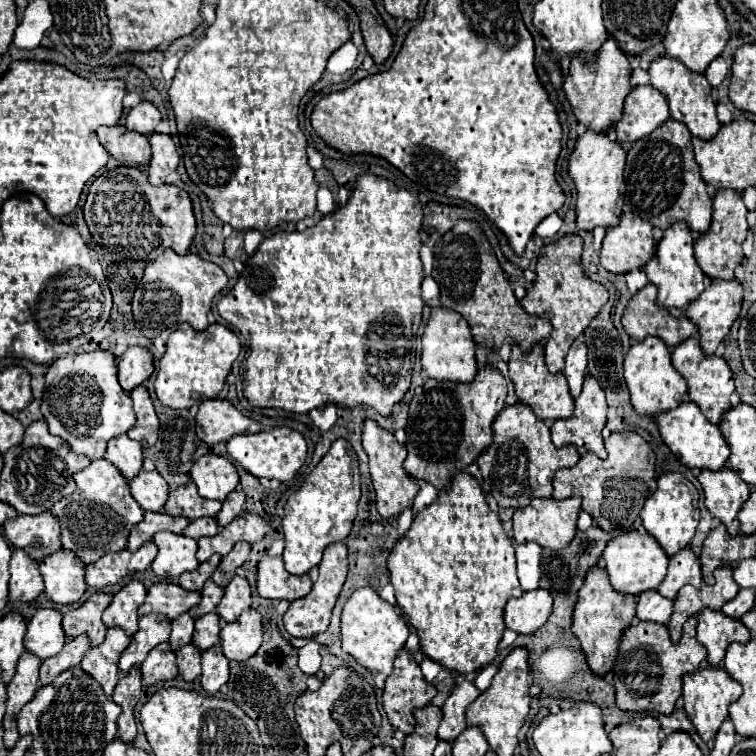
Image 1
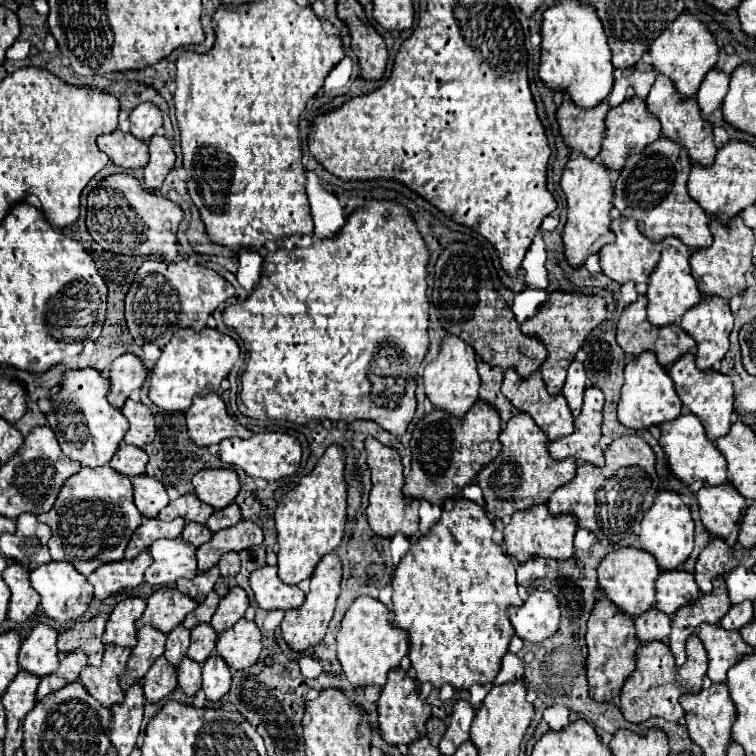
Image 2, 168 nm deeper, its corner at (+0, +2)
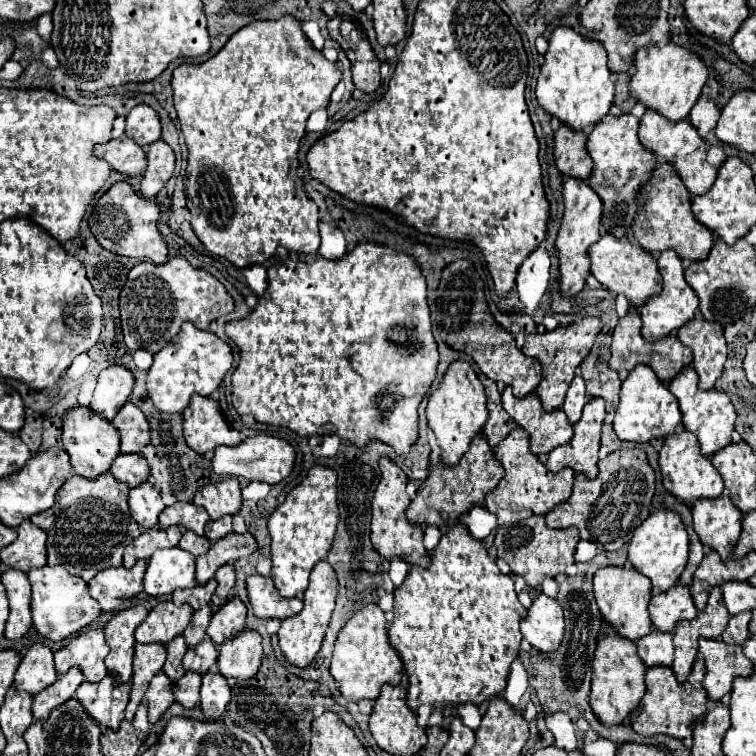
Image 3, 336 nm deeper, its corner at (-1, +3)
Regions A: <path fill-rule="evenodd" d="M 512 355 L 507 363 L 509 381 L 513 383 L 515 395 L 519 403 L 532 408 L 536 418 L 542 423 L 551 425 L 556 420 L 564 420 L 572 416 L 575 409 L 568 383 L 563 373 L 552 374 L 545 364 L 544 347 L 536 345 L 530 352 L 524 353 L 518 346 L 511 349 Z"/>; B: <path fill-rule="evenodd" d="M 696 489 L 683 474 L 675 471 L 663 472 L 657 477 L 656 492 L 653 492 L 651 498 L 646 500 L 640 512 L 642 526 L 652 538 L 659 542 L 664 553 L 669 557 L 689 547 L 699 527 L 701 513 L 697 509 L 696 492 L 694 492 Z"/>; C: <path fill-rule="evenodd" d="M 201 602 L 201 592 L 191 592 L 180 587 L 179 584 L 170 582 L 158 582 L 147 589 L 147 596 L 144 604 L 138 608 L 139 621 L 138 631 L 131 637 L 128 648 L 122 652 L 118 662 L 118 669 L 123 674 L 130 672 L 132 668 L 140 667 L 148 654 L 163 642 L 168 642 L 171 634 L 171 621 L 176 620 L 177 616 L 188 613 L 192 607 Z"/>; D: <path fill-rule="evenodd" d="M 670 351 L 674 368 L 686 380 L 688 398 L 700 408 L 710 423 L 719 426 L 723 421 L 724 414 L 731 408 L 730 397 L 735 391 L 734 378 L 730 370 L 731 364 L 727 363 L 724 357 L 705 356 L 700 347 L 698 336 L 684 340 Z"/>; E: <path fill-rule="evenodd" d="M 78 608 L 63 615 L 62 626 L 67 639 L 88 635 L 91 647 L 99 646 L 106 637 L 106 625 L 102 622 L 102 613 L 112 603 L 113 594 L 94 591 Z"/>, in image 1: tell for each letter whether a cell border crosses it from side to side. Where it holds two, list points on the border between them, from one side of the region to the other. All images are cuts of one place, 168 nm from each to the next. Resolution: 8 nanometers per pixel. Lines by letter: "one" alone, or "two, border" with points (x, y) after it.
A: one
B: one
C: two, border (139, 617), (153, 612), (165, 615), (171, 620)
D: one
E: one

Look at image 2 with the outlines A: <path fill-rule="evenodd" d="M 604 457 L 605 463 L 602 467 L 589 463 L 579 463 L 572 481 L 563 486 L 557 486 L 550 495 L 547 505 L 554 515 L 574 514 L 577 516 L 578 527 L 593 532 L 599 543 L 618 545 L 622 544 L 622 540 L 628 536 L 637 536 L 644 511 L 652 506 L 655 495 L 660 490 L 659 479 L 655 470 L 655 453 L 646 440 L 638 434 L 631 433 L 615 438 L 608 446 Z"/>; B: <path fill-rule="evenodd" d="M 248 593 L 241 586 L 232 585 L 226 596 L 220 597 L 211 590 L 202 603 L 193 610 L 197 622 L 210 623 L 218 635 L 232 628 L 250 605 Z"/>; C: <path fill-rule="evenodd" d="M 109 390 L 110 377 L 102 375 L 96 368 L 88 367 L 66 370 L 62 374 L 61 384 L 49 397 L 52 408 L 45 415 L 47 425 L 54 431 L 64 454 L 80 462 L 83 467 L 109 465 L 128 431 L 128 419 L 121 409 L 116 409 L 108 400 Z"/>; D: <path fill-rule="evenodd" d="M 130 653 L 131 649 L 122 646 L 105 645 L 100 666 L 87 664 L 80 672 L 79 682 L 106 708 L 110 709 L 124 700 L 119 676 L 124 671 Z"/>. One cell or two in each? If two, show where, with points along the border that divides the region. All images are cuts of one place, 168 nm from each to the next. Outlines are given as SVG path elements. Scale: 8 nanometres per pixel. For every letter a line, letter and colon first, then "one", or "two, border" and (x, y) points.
A: one
B: two, border (221, 597), (210, 618), (210, 622)
C: one
D: one

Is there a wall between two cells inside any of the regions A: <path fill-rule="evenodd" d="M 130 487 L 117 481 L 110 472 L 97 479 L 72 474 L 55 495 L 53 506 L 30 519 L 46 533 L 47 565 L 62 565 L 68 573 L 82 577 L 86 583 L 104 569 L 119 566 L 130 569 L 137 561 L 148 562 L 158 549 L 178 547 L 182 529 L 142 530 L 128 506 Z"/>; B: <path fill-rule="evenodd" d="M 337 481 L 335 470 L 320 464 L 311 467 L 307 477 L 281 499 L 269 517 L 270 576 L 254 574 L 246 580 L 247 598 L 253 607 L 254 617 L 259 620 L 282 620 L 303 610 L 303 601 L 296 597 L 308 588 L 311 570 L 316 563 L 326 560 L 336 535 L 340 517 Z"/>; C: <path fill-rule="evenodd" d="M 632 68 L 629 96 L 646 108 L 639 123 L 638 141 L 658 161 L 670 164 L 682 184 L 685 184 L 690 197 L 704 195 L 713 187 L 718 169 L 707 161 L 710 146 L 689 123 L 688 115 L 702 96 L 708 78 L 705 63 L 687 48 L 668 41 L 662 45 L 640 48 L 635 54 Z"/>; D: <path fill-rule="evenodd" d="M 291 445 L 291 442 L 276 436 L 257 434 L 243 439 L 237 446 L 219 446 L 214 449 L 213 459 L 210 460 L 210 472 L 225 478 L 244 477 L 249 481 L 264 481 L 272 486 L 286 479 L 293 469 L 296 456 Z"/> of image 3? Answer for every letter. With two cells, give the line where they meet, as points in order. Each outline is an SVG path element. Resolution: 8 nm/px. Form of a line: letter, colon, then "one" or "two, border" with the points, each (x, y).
A: two, border (142, 530), (123, 550), (122, 565)
B: two, border (270, 576), (271, 584), (279, 594), (285, 598), (295, 598)
C: two, border (646, 110), (655, 111), (672, 123), (685, 117), (687, 118)
D: one

